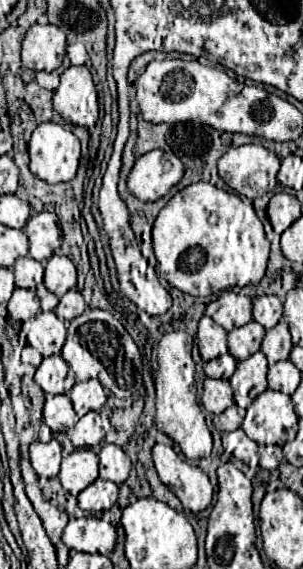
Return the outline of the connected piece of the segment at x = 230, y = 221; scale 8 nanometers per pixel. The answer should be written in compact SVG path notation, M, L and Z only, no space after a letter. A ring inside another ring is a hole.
M203 181L177 191L159 211L153 225L153 249L159 273L171 287L195 297L207 297L231 287L257 285L267 269L269 245L251 203Z

